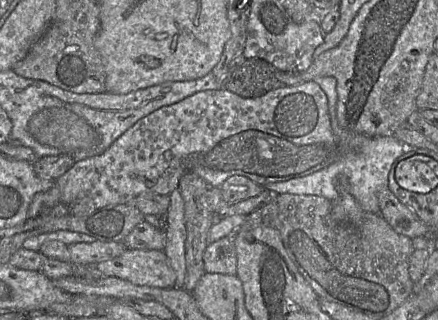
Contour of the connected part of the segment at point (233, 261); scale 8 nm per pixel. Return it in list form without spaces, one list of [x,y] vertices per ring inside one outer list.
[[[234,235],[223,237],[209,244],[204,252],[206,273],[236,275],[237,256]]]

